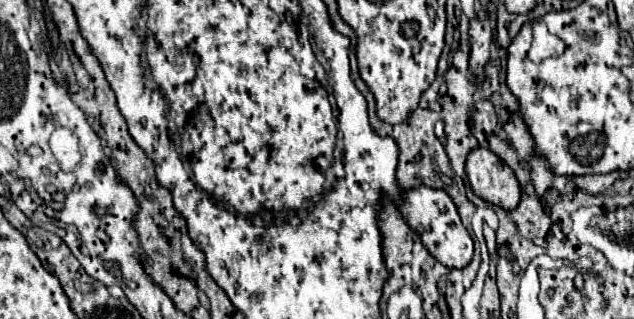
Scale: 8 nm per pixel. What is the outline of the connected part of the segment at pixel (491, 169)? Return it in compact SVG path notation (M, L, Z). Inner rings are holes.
M477 147L467 155L465 173L471 189L483 201L499 205L507 211L519 205L519 181L509 165L505 165L489 149Z

